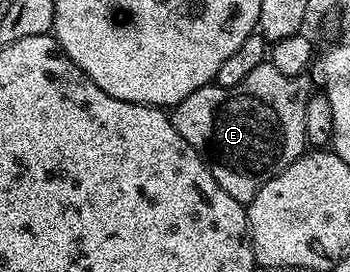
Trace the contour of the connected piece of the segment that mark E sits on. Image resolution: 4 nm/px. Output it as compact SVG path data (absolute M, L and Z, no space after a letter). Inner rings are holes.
M271 61L258 65L238 85L209 85L190 93L171 108L174 129L199 154L214 181L245 205L278 173L306 151L307 78L278 73Z

